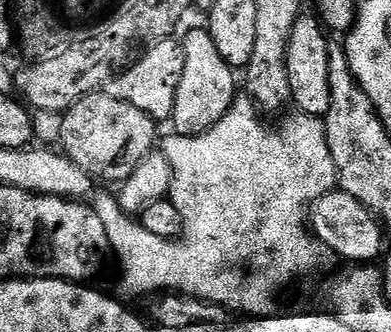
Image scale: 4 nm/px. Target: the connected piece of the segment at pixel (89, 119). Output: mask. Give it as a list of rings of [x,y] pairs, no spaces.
[[[108,92],[88,94],[80,98],[61,119],[60,149],[66,158],[83,168],[94,179],[120,184],[139,168],[149,154],[154,153],[158,123],[139,108],[111,96]]]

